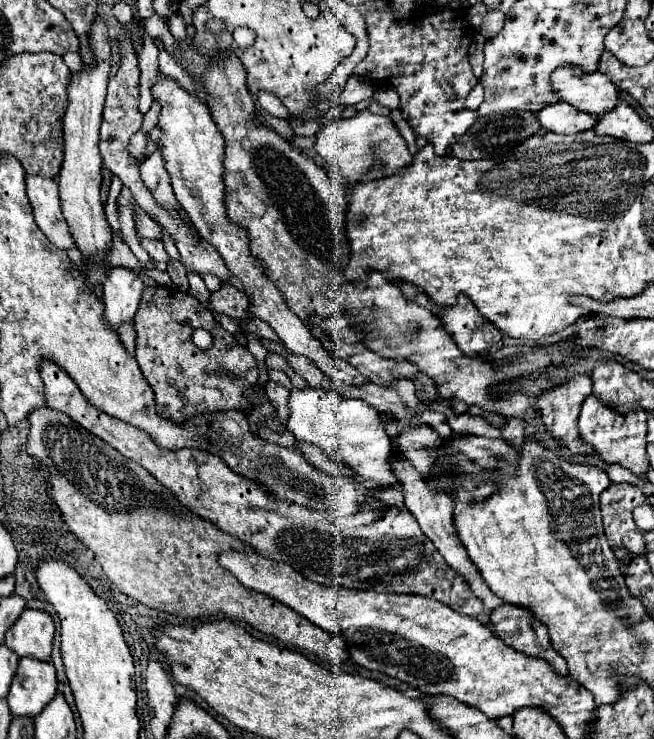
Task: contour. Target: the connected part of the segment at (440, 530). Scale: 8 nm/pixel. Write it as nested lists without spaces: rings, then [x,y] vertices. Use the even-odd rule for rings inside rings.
[[[398,460],[398,462],[394,462],[392,466],[394,466],[394,470],[396,470],[396,476],[400,478],[400,486],[402,486],[402,492],[404,492],[404,498],[406,498],[404,504],[408,506],[408,510],[410,510],[410,512],[414,514],[414,518],[418,520],[422,532],[434,542],[434,546],[438,548],[438,552],[444,556],[444,560],[448,562],[448,566],[452,566],[454,570],[458,570],[458,572],[468,580],[470,588],[474,590],[474,594],[480,596],[480,600],[484,602],[484,606],[486,606],[488,610],[494,610],[496,606],[500,606],[500,604],[502,604],[502,598],[496,598],[496,596],[488,590],[486,582],[480,578],[478,568],[472,564],[472,560],[468,558],[468,554],[466,554],[466,550],[462,548],[460,540],[456,538],[456,532],[454,532],[454,526],[452,526],[452,500],[450,500],[446,494],[436,494],[434,490],[428,490],[428,486],[424,486],[424,476],[418,474],[410,462]]]

